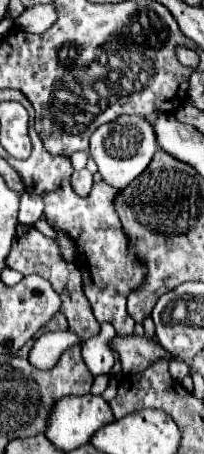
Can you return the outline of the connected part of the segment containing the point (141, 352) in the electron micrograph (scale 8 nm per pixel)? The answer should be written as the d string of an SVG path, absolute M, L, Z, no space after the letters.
M134 335L130 339L124 339L124 341L114 337L110 347L120 355L122 371L126 375L140 373L140 371L148 369L154 361L160 361L160 359L166 359L166 361L176 359L168 351L164 351L160 345L148 341L146 337L138 337L138 335Z

